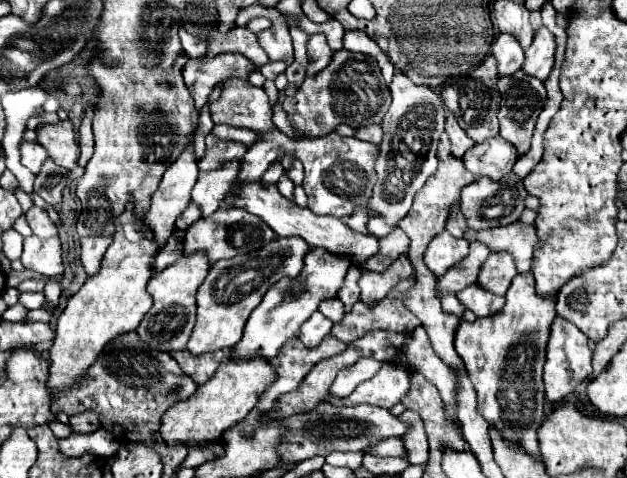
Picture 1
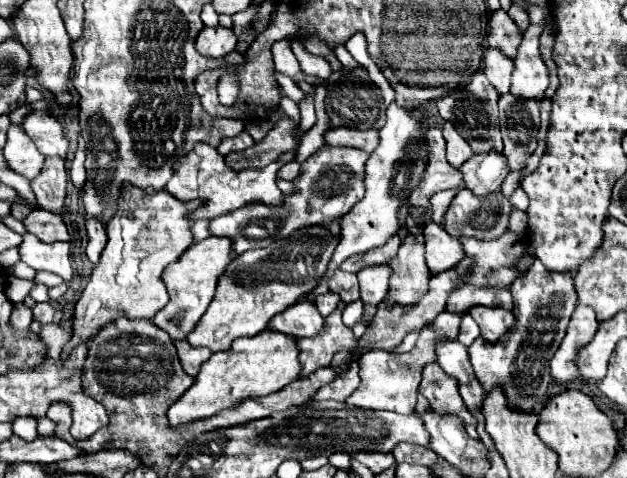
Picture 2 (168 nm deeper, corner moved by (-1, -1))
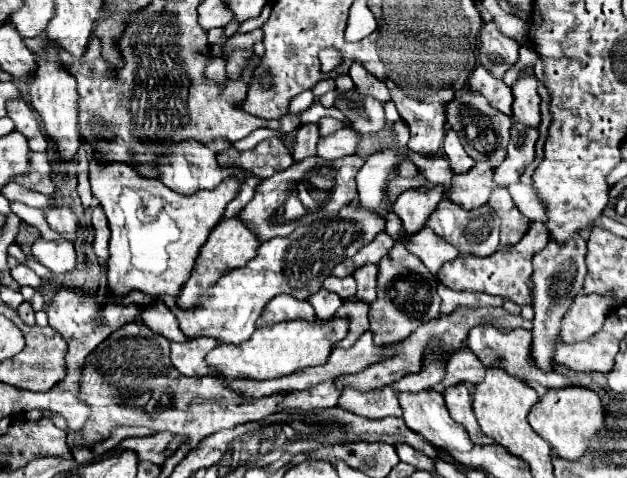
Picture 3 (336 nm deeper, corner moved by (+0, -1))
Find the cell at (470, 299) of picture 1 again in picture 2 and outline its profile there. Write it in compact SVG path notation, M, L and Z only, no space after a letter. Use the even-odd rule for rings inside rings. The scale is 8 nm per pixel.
M474 306L474 308L470 308L468 314L476 320L476 324L480 328L480 336L490 344L498 342L500 336L506 334L514 326L514 316L502 308Z

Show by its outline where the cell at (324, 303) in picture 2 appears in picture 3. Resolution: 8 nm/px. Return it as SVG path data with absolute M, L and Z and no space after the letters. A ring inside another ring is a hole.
M321 288L317 294L309 296L307 300L315 308L315 314L319 320L329 320L329 316L333 316L333 312L341 306L341 298L333 292L327 292L325 288Z

